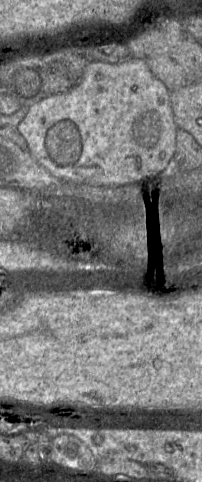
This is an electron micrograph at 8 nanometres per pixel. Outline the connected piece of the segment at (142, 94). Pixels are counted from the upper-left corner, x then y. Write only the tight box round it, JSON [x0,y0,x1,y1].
[18,57,178,186]

